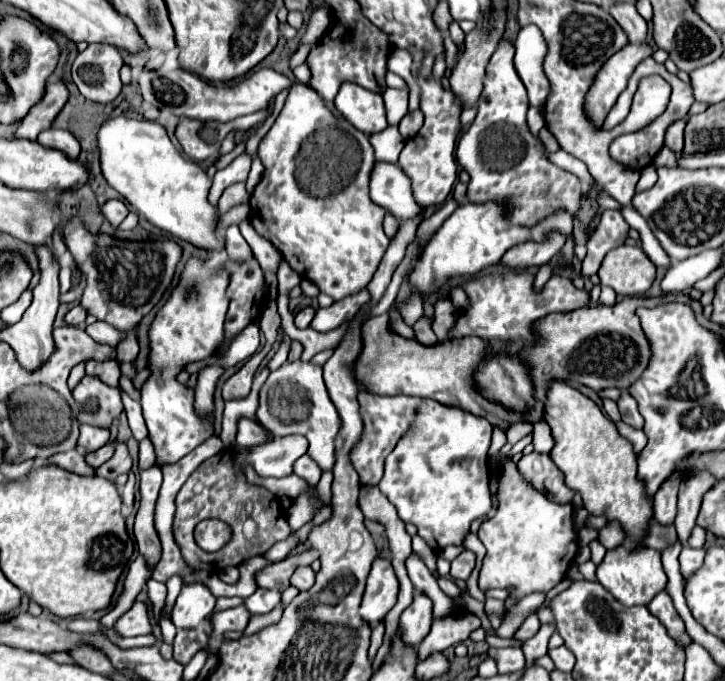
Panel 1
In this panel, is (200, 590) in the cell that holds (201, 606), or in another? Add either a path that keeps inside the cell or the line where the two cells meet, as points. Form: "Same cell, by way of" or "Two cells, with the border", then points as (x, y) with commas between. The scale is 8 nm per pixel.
Same cell, by way of (195, 598)

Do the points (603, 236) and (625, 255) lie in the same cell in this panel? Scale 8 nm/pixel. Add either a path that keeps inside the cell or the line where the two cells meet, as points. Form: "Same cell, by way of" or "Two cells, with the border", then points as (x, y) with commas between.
Two cells, with the border (597, 274), (598, 270), (600, 269), (602, 260), (604, 259), (604, 256), (606, 256), (606, 254), (610, 250), (625, 245)

